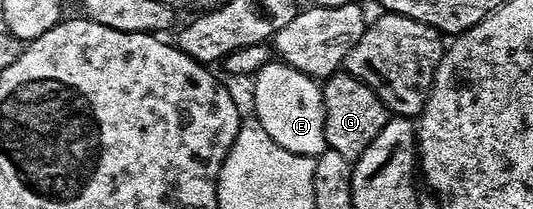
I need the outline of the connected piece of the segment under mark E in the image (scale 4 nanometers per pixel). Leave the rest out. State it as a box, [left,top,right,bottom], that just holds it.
[254,60,326,157]

